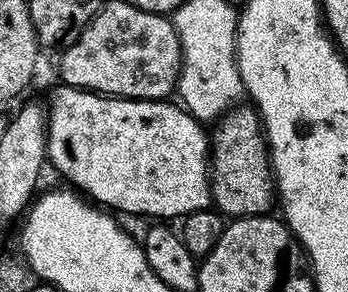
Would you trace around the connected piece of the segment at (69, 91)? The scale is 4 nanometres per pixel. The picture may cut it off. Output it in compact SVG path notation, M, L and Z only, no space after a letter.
M58 84L58 89L49 97L47 104L47 132L45 134L45 152L48 164L54 165L74 190L80 191L86 198L92 199L98 206L109 211L121 213L142 213L145 217L177 217L184 219L187 214L206 208L211 201L211 141L207 129L192 113L172 100L132 101L130 97L107 97L103 93L91 93L88 89L76 89L73 85Z

